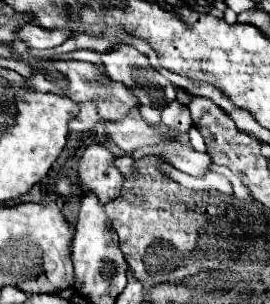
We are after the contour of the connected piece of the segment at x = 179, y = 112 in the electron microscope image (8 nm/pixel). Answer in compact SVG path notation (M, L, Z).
M170 102L162 110L162 124L168 126L170 130L176 130L176 132L188 132L192 128L192 120L190 120L188 108L182 106L180 102Z

